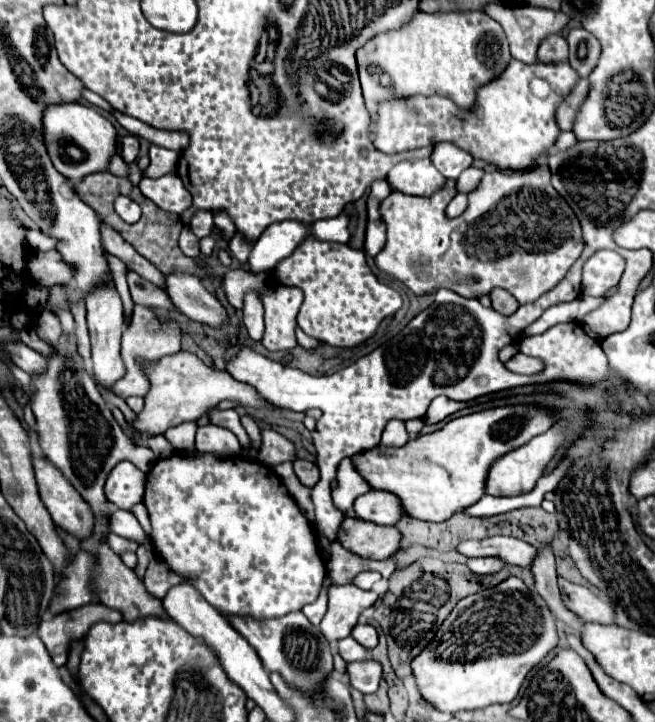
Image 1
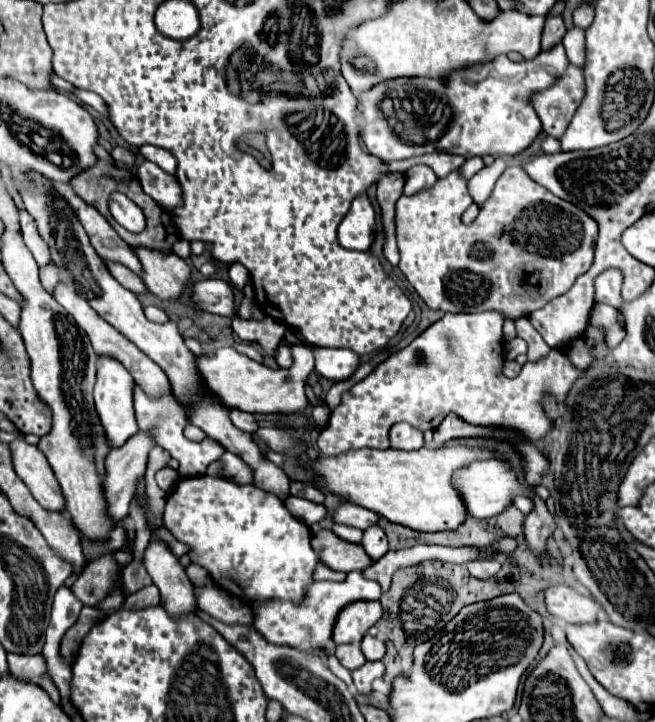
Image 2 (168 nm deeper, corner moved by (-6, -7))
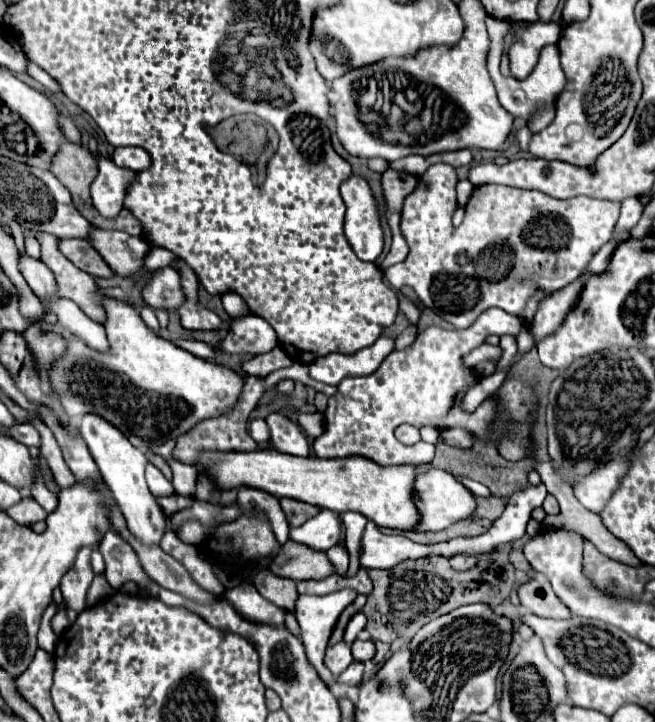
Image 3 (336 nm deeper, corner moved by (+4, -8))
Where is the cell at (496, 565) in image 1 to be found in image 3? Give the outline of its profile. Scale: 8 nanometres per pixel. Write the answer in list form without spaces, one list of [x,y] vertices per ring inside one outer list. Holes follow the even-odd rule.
[[[453,555],[453,557],[449,557],[449,563],[451,563],[451,567],[453,569],[457,569],[457,571],[465,571],[465,569],[469,569],[469,567],[473,567],[475,565],[475,557],[473,555]]]

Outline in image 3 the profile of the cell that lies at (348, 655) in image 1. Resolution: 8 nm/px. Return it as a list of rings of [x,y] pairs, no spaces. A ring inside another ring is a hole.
[[[345,641],[327,647],[327,651],[325,651],[325,665],[327,665],[327,669],[333,675],[339,675],[341,671],[345,671],[351,663],[353,663],[351,647]]]

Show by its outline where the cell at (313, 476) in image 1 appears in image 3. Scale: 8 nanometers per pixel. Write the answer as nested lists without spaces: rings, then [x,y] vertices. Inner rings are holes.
[[[281,499],[281,507],[283,507],[291,527],[299,527],[307,519],[311,519],[319,513],[319,507],[309,505],[309,503],[301,503],[301,501],[295,501],[295,499]]]

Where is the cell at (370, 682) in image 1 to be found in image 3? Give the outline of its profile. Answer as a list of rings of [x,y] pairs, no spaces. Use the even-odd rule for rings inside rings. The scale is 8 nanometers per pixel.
[[[353,661],[353,663],[337,677],[337,681],[343,683],[343,685],[357,685],[357,683],[361,683],[361,679],[363,679],[363,663],[359,663],[359,661]]]

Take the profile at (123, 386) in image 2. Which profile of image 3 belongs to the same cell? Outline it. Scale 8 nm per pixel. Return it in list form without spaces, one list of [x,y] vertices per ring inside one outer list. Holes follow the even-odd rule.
[[[85,415],[81,419],[79,431],[103,475],[107,487],[111,489],[119,509],[123,511],[131,533],[147,545],[157,545],[161,541],[161,537],[165,535],[165,517],[163,517],[163,511],[157,505],[153,493],[147,489],[147,483],[145,483],[145,467],[147,467],[145,453],[141,449],[133,447],[129,443],[129,439],[125,439],[125,435],[121,435],[119,429],[115,429],[111,423],[107,423],[99,415]]]

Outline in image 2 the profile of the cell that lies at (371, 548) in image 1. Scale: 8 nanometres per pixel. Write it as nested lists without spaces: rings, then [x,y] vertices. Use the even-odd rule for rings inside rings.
[[[321,530],[313,534],[311,540],[319,560],[323,560],[329,568],[351,572],[351,570],[365,570],[375,564],[375,560],[363,550],[363,544],[351,544],[331,530]]]

